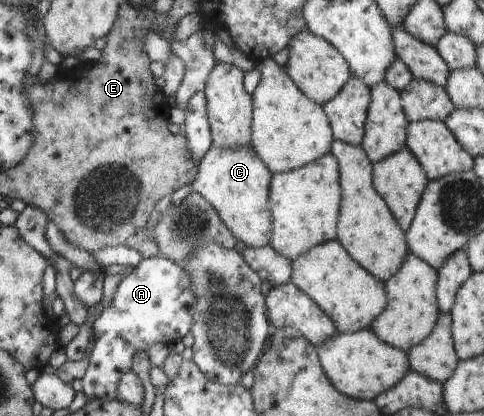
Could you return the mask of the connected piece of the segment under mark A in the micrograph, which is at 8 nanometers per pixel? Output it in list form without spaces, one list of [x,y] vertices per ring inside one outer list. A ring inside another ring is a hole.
[[[160,254],[144,257],[131,274],[123,277],[110,306],[103,308],[91,326],[94,328],[94,346],[88,356],[88,368],[81,378],[82,392],[86,398],[117,398],[120,374],[130,370],[134,352],[148,351],[152,344],[172,346],[180,342],[192,326],[194,304],[196,298],[192,292],[192,280],[181,265]]]

